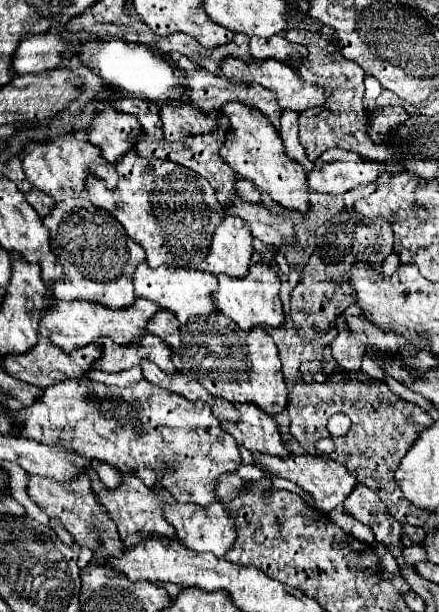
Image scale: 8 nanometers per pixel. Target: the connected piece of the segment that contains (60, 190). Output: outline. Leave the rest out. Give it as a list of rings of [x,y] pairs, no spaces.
[[[66,134],[46,144],[28,144],[22,152],[22,166],[28,182],[40,192],[54,198],[54,202],[64,202],[66,198],[78,198],[82,190],[86,190],[86,178],[94,176],[106,184],[108,190],[114,190],[118,184],[118,174],[114,166],[108,166],[104,158],[100,158],[100,150],[92,146],[84,138],[76,138],[76,134]]]

